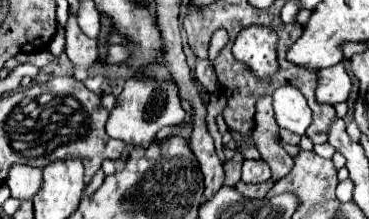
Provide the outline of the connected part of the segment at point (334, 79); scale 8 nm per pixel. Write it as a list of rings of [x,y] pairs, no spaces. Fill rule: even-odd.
[[[343,63],[321,69],[317,75],[319,75],[319,85],[315,89],[317,103],[337,105],[341,101],[347,101],[351,89],[351,77],[347,75]]]

